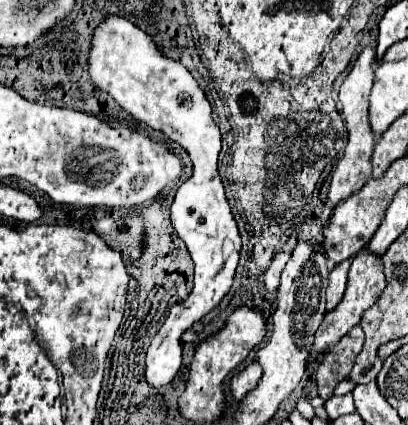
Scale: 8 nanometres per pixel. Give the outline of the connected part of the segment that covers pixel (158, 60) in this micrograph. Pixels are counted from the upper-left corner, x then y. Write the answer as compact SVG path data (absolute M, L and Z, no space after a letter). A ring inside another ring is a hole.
M108 16L106 22L96 28L90 50L90 78L136 120L178 142L190 154L194 166L192 176L176 190L174 202L170 206L172 226L184 240L194 262L194 288L184 302L170 308L162 328L146 348L144 360L146 382L154 388L160 388L170 384L182 366L180 336L196 320L218 306L234 282L234 272L240 258L238 226L230 212L216 168L220 152L220 130L212 120L210 102L192 74L180 62L164 58L154 40L126 18Z

